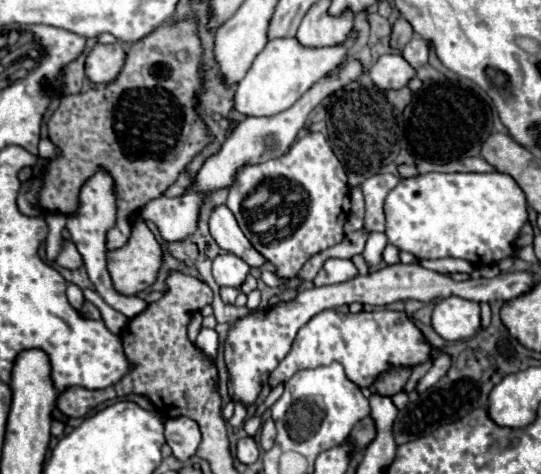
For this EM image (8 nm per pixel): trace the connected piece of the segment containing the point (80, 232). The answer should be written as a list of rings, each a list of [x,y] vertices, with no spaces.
[[[98,168],[84,182],[84,188],[80,190],[80,196],[78,196],[78,210],[72,216],[68,216],[66,230],[70,232],[70,240],[76,244],[78,252],[84,260],[84,266],[88,270],[88,276],[90,276],[96,292],[114,310],[122,312],[126,318],[134,318],[146,308],[146,302],[142,298],[126,298],[126,296],[118,294],[112,286],[112,280],[110,280],[110,274],[108,274],[108,268],[106,268],[106,258],[108,258],[106,240],[108,240],[108,230],[116,226],[116,208],[118,208],[118,204],[116,204],[116,190],[114,190],[114,184],[112,184],[112,176],[106,168]]]

